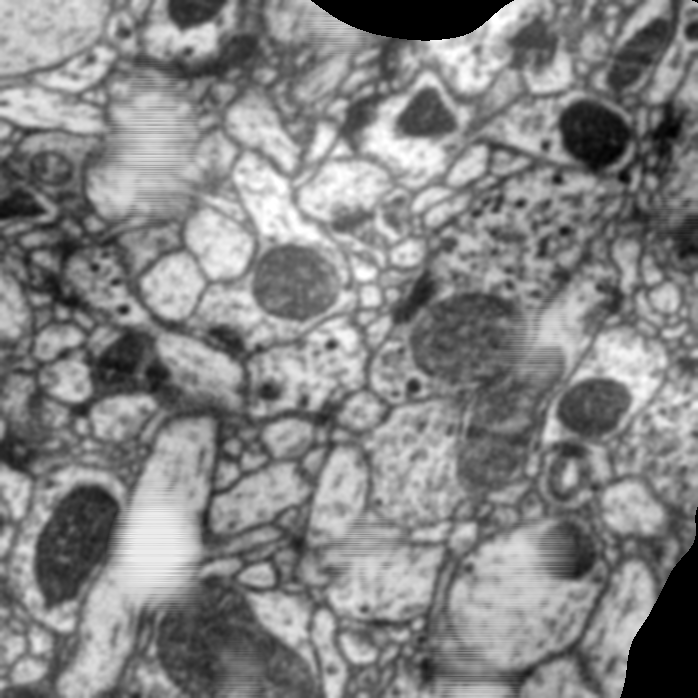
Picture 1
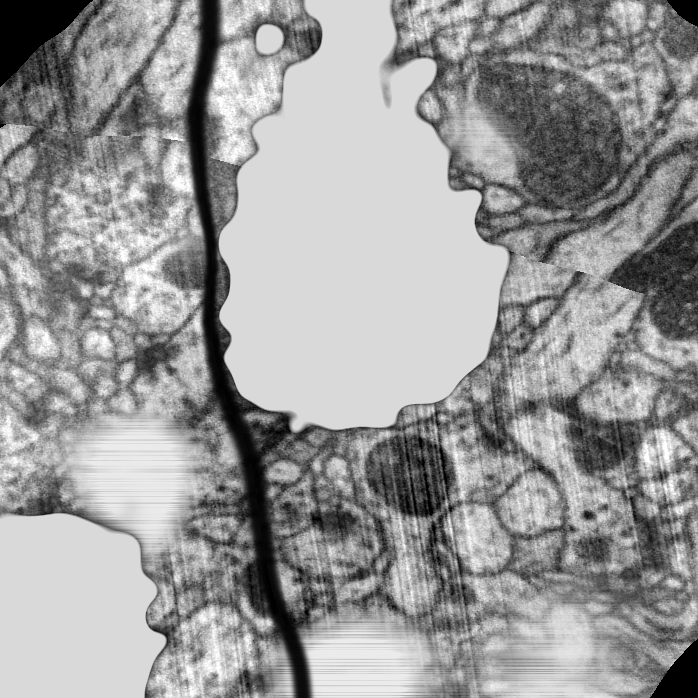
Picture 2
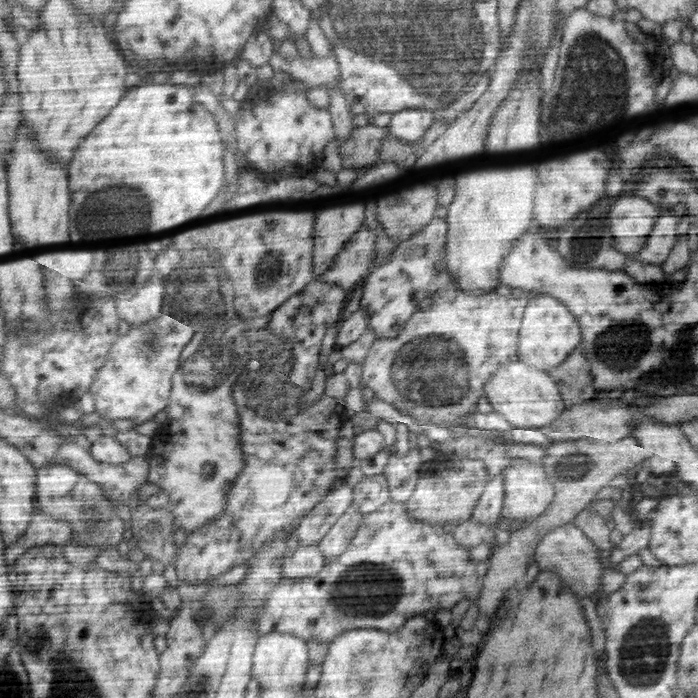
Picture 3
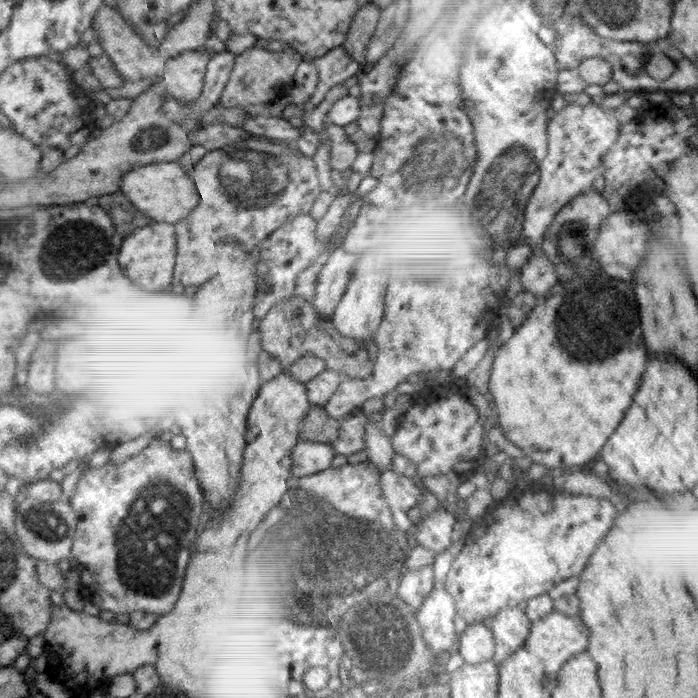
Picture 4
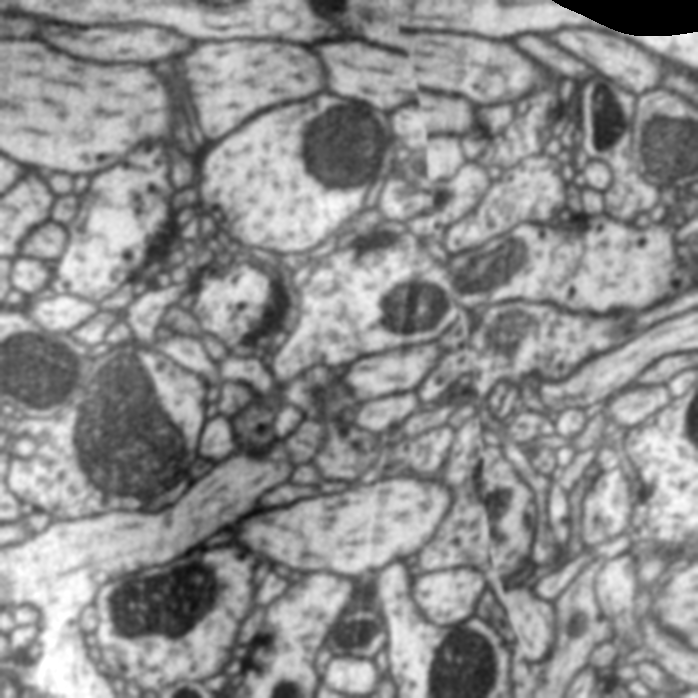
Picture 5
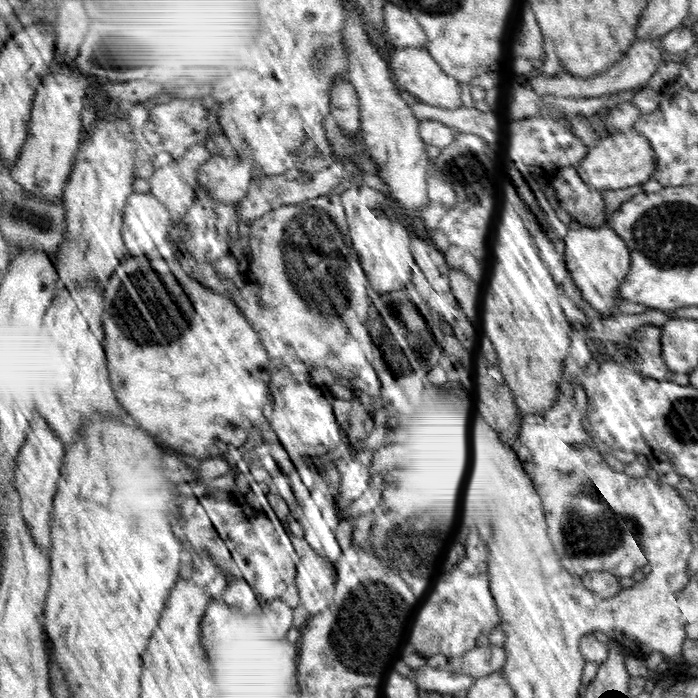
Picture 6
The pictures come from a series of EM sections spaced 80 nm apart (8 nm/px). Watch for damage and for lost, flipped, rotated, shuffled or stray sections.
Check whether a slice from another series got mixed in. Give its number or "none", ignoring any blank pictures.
none

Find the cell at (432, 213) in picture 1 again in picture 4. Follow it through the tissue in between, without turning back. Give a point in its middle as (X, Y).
(393, 20)

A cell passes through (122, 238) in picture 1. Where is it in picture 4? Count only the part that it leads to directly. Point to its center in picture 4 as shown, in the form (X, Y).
(126, 219)

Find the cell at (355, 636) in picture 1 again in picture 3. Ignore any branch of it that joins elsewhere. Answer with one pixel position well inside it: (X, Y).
(324, 73)

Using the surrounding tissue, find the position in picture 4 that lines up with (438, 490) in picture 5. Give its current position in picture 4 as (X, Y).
(246, 239)

